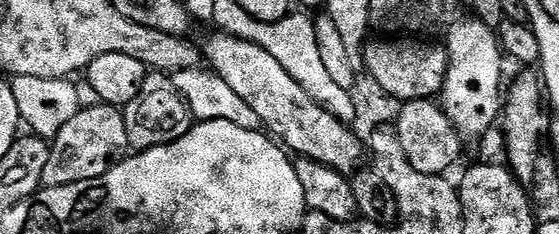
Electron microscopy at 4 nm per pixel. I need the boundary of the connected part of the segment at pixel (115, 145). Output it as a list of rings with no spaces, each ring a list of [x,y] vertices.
[[[94,102],[91,108],[83,107],[56,134],[50,144],[48,162],[44,166],[42,188],[68,186],[76,182],[88,182],[100,178],[114,164],[126,159],[131,151],[128,142],[128,126],[124,126],[122,112],[110,104]]]

